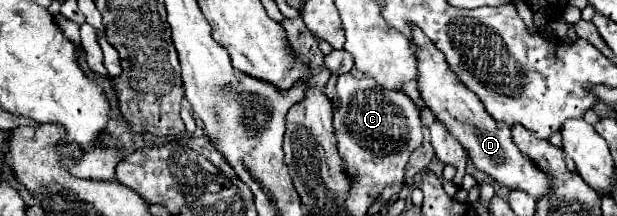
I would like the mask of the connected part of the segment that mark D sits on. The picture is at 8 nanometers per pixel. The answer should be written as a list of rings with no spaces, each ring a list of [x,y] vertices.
[[[412,27],[412,43],[410,43],[416,63],[418,63],[418,77],[416,77],[416,89],[420,91],[422,101],[426,107],[434,113],[438,121],[446,125],[446,129],[460,141],[460,145],[468,151],[468,157],[472,159],[474,167],[494,181],[506,185],[508,189],[520,189],[530,193],[534,199],[540,199],[550,193],[552,181],[544,171],[540,171],[528,157],[524,157],[518,147],[512,141],[510,127],[504,123],[494,121],[480,99],[466,89],[458,77],[448,69],[448,63],[444,55],[428,41],[428,37],[422,33],[422,29]]]

